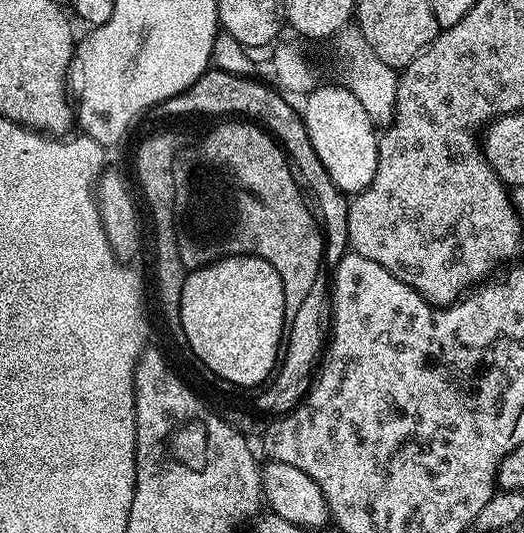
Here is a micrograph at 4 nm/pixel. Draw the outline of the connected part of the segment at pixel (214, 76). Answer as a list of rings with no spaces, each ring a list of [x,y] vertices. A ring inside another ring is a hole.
[[[211,67],[200,74],[185,91],[163,101],[160,106],[161,112],[166,112],[170,117],[182,117],[185,113],[218,117],[214,119],[222,119],[227,115],[241,115],[261,125],[267,133],[274,136],[282,150],[286,152],[290,169],[298,169],[298,177],[302,177],[306,185],[314,185],[314,197],[318,197],[318,209],[322,209],[322,217],[326,217],[326,227],[321,230],[324,238],[324,261],[327,266],[336,267],[348,252],[350,201],[347,194],[340,192],[336,183],[332,183],[324,163],[320,163],[320,155],[316,155],[316,147],[312,147],[312,139],[308,139],[308,127],[302,121],[301,112],[297,108],[294,110],[285,101],[287,98],[273,84],[265,85],[256,78],[257,76],[254,75],[249,77],[232,75],[223,69]]]

